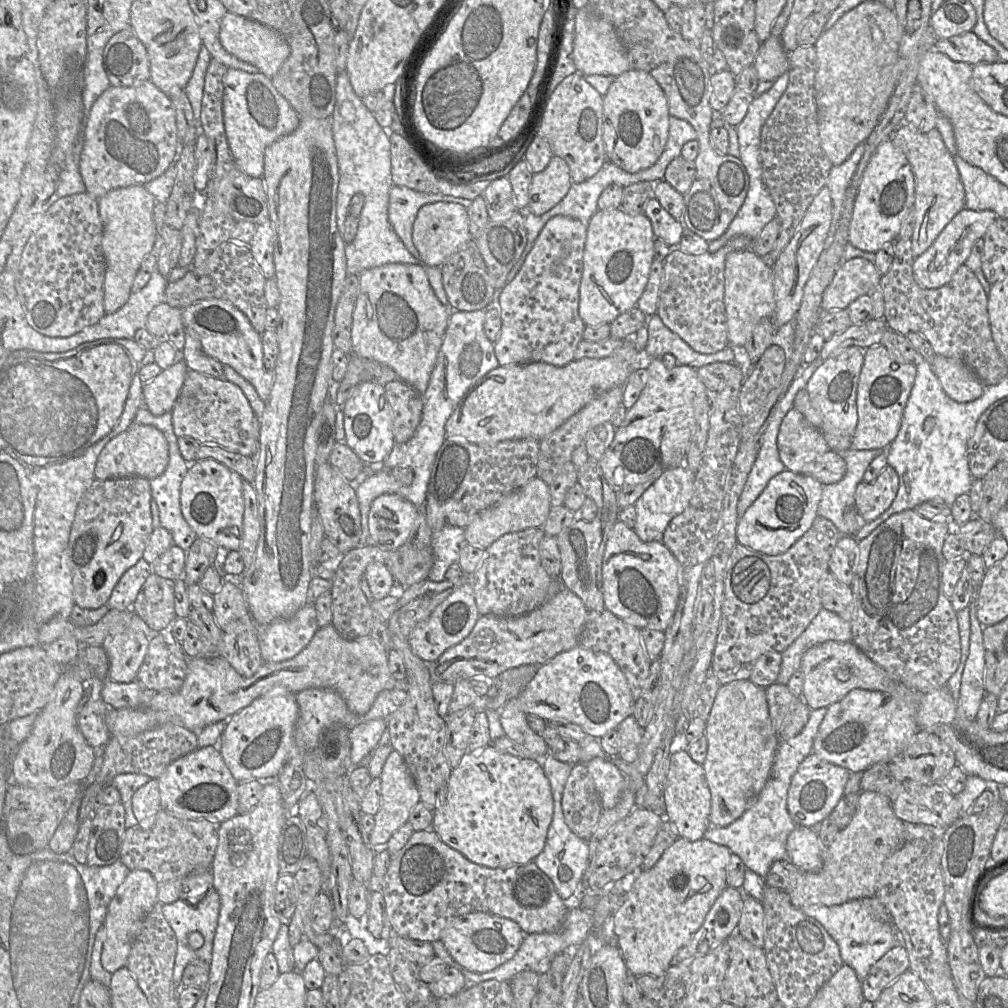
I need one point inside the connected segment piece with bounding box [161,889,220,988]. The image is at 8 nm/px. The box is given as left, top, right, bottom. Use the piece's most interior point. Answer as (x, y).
(184, 917)

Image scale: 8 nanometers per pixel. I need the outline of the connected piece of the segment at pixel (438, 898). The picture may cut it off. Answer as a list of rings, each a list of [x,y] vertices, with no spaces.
[[[432,826],[414,831],[405,846],[392,855],[387,872],[378,882],[378,888],[384,896],[392,934],[430,943],[441,940],[445,928],[469,912],[482,911],[508,918],[516,922],[524,934],[530,934],[560,930],[569,908],[569,904],[558,895],[551,879],[534,860],[500,868],[482,866],[445,844]]]

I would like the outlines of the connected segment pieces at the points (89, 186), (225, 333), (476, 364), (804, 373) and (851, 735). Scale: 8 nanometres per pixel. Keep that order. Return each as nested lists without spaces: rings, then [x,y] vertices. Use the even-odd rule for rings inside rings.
[[[150,80],[132,87],[111,85],[83,120],[78,167],[86,194],[100,199],[114,189],[147,184],[175,163],[177,145],[176,112],[167,94]]]
[[[220,298],[204,299],[184,308],[164,302],[150,312],[146,328],[152,334],[166,337],[169,323],[178,321],[182,321],[187,329],[198,334],[198,339],[208,355],[235,368],[253,384],[260,398],[267,402],[274,384],[275,371],[264,362],[261,334],[254,329],[249,318],[239,308]]]
[[[485,309],[451,311],[437,362],[428,387],[422,394],[422,418],[414,435],[407,442],[394,445],[383,462],[384,468],[377,468],[367,473],[355,483],[364,543],[373,544],[368,529],[368,513],[371,503],[378,496],[397,494],[410,501],[418,509],[423,507],[433,462],[447,437],[445,426],[448,418],[466,391],[482,376],[500,365],[494,353],[493,343],[484,333],[484,318]],[[396,466],[409,467],[413,470],[414,479],[410,485],[403,485],[392,476],[389,470]]]
[[[817,358],[811,364],[805,366],[804,368],[801,367],[800,374],[798,374],[793,381],[791,382],[787,392],[782,397],[782,399],[777,403],[776,410],[773,415],[773,419],[770,421],[767,429],[765,430],[762,437],[760,437],[760,450],[757,456],[756,461],[752,467],[751,472],[748,475],[746,484],[740,496],[738,505],[737,505],[737,514],[738,518],[742,518],[748,508],[755,502],[755,500],[760,496],[760,494],[764,491],[769,481],[776,476],[777,474],[786,470],[785,465],[782,463],[779,457],[779,451],[777,447],[777,437],[779,433],[779,428],[781,422],[787,412],[793,408],[793,403],[796,394],[799,390],[804,389],[813,375],[813,373],[817,370],[817,368],[824,363],[825,360]]]
[[[856,688],[843,699],[827,707],[813,743],[813,752],[821,759],[841,766],[851,773],[864,772],[869,767],[900,754],[920,730],[916,721],[917,702],[904,701],[892,694]]]

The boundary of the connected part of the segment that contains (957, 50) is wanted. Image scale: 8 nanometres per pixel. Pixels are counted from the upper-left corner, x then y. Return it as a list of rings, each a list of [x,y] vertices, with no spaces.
[[[973,31],[935,41],[936,51],[952,61],[965,62],[973,67],[978,64],[1002,61],[997,51],[982,41]]]

